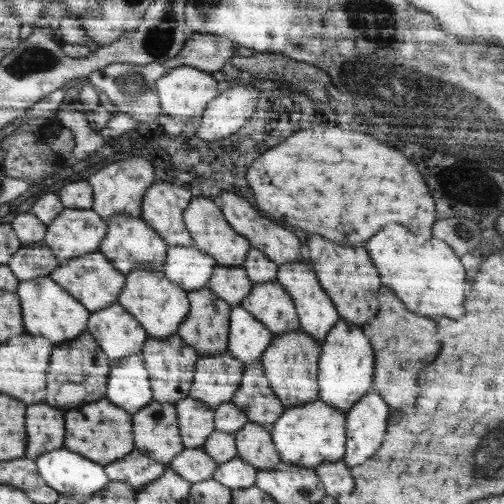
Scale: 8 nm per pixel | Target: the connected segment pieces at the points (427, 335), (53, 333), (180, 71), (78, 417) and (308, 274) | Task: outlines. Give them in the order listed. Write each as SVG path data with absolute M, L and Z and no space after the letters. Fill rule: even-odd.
M388 288L378 294L380 316L376 316L372 324L364 324L362 328L375 350L376 392L384 394L384 400L388 396L388 404L392 404L392 408L400 412L400 408L408 408L408 404L416 404L416 400L420 400L420 392L424 392L424 388L420 386L420 376L424 376L424 372L428 372L428 366L432 366L432 360L436 360L436 356L444 352L444 346L440 350L440 342L444 344L444 340L440 340L440 324L436 320L408 312L406 306Z
M51 276L43 279L19 281L16 293L23 300L24 324L31 336L42 336L50 341L52 346L69 343L79 339L88 330L90 310L76 300L58 281Z
M192 66L174 68L156 81L155 93L160 114L196 116L216 98L216 80Z
M104 398L95 403L83 403L67 408L66 414L66 448L72 452L82 453L90 460L98 461L103 466L122 460L135 450L134 420L131 413L119 405Z
M298 261L295 264L281 265L277 270L277 280L291 294L296 309L302 332L314 338L318 344L323 344L328 337L330 328L339 320L338 310L328 294L322 290L318 278L314 275L310 262Z

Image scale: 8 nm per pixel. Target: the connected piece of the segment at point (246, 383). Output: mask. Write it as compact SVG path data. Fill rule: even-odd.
M261 362L246 365L240 386L231 402L246 414L248 422L262 424L269 431L286 410L270 388L270 382L264 374L264 366Z

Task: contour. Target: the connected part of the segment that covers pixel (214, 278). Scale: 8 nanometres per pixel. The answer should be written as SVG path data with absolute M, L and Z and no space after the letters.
M216 266L207 286L216 293L216 296L223 297L233 309L246 298L253 284L242 266Z

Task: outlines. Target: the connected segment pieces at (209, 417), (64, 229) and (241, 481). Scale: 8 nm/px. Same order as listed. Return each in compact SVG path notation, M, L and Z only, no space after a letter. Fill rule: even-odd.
M190 398L175 403L178 428L185 448L199 448L215 430L215 408Z
M68 209L45 231L44 244L55 252L60 265L98 251L108 225L91 209Z
M236 456L224 464L219 464L212 479L235 492L236 490L251 488L255 484L256 475L257 470L254 466L242 462L242 458Z

